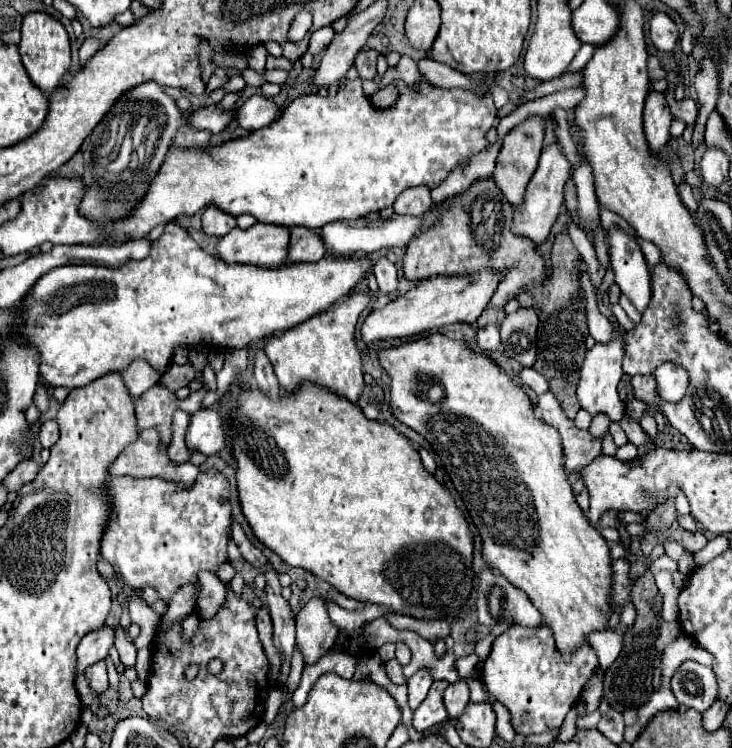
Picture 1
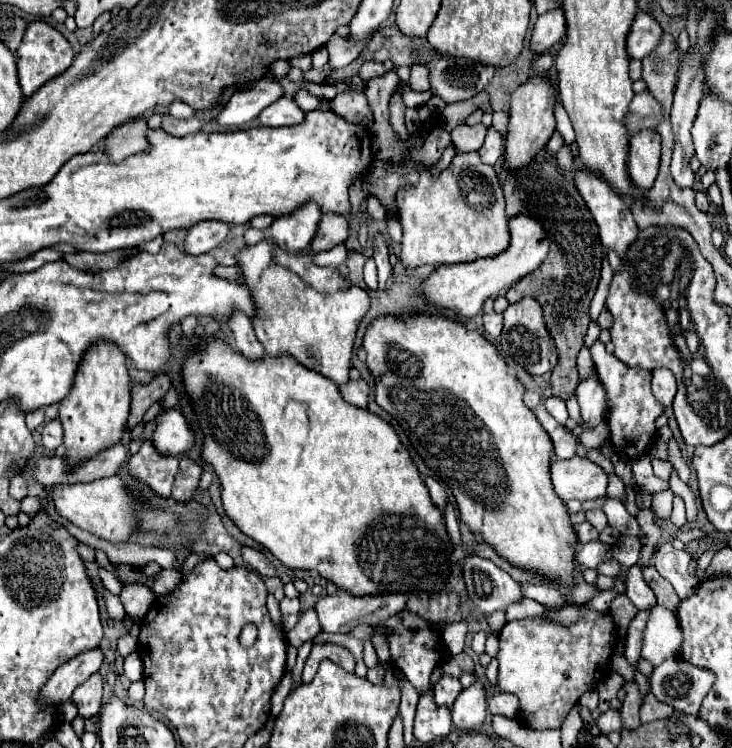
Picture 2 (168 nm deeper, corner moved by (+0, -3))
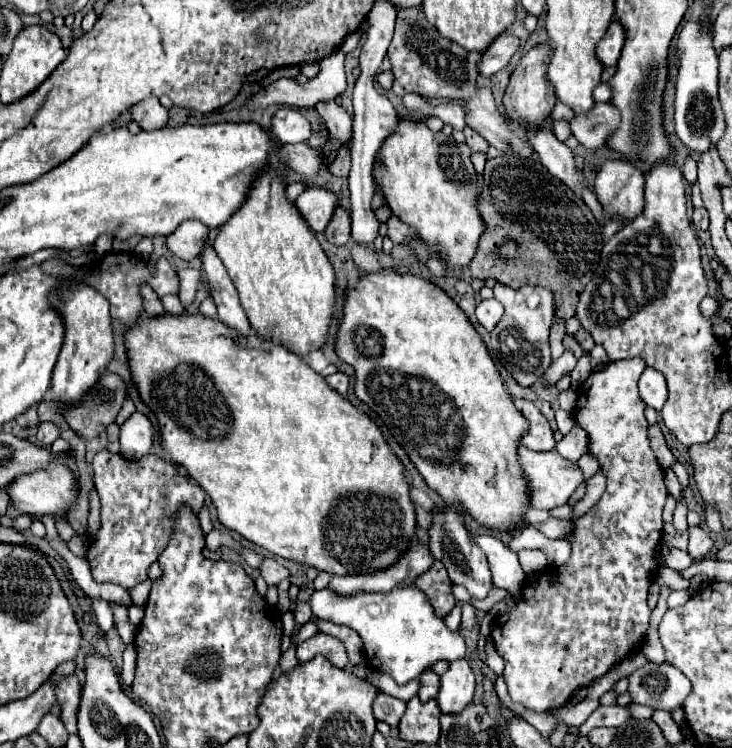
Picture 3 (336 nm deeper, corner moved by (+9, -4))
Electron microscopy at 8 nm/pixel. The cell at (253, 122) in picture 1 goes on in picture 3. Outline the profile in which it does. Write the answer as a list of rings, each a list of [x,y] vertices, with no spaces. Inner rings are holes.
[[[282,106],[272,116],[272,132],[282,144],[298,144],[310,138],[312,126],[298,110]]]

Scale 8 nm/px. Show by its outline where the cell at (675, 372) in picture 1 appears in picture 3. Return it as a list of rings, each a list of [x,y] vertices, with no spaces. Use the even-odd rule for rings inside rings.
[[[646,368],[640,376],[640,382],[638,382],[638,390],[640,390],[640,398],[652,406],[654,410],[662,410],[664,402],[666,402],[666,396],[668,396],[668,390],[666,390],[666,380],[664,376],[654,370],[654,368]]]

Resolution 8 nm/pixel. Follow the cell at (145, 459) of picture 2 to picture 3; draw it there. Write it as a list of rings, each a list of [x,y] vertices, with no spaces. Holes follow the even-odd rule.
[[[108,450],[98,452],[94,456],[94,486],[102,504],[102,528],[98,532],[98,540],[92,542],[88,550],[90,570],[96,582],[112,582],[122,588],[134,588],[148,578],[148,566],[154,564],[158,554],[166,548],[172,532],[172,514],[178,510],[178,506],[188,504],[192,506],[194,514],[198,514],[206,498],[206,492],[200,486],[192,486],[184,476],[178,476],[176,464],[154,454],[146,454],[146,458],[140,460],[126,460]]]

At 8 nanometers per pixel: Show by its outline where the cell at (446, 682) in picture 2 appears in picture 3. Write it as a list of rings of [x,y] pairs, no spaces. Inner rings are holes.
[[[426,670],[426,672],[422,672],[420,680],[422,680],[422,686],[420,686],[418,698],[420,698],[422,702],[426,702],[426,700],[430,700],[430,698],[436,698],[436,696],[438,696],[438,690],[440,690],[440,676]]]

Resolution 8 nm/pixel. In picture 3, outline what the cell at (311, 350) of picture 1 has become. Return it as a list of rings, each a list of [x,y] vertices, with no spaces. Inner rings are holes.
[[[266,170],[266,174],[262,174],[262,178],[254,182],[254,190],[250,190],[250,194],[252,196],[248,198],[248,204],[242,210],[238,210],[238,214],[234,214],[234,218],[230,218],[226,226],[220,228],[214,242],[214,250],[240,294],[240,304],[256,336],[264,340],[274,340],[290,352],[298,354],[300,358],[306,358],[310,352],[322,350],[328,336],[328,328],[336,306],[334,268],[328,256],[324,254],[320,242],[316,240],[314,232],[310,232],[310,228],[302,222],[294,202],[286,200],[282,178]]]

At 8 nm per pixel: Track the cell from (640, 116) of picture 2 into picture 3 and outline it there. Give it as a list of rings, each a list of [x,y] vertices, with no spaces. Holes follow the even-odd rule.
[[[600,102],[590,114],[580,114],[570,120],[570,130],[588,150],[606,146],[606,140],[616,132],[620,110],[612,102]]]

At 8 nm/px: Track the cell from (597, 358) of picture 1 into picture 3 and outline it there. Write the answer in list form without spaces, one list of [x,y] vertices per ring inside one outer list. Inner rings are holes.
[[[574,426],[556,446],[556,450],[560,452],[562,458],[576,462],[580,456],[584,456],[588,452],[588,434],[580,428]]]

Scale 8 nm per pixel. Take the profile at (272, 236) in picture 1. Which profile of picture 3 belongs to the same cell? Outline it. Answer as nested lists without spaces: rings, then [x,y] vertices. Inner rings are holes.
[[[318,186],[306,188],[306,192],[302,192],[294,204],[296,204],[296,210],[300,212],[302,220],[310,226],[312,232],[324,232],[326,224],[332,218],[334,208],[338,206],[336,196]]]

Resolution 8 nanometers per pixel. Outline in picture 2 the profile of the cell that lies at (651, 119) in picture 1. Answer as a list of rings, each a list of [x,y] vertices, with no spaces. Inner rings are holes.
[[[643,129],[631,137],[627,173],[637,189],[647,191],[653,187],[659,171],[659,155],[661,137],[655,129]]]

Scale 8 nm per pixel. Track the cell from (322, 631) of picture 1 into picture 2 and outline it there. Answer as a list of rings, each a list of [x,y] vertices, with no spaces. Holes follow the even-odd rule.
[[[339,591],[335,595],[325,595],[319,599],[319,603],[315,605],[315,611],[319,615],[319,623],[323,627],[323,631],[327,633],[349,633],[351,629],[355,629],[361,623],[379,627],[381,621],[389,619],[391,615],[397,615],[401,609],[405,609],[407,605],[407,597],[403,597],[403,593],[381,593],[375,597],[355,597],[351,593]]]

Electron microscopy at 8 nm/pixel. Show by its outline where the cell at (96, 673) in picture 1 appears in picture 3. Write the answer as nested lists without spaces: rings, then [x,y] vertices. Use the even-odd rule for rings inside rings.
[[[64,678],[58,684],[58,704],[62,708],[62,722],[68,732],[78,730],[78,710],[82,698],[82,682],[74,678]]]

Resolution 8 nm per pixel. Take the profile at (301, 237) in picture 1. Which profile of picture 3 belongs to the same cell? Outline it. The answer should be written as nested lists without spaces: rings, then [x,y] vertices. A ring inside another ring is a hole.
[[[338,206],[324,230],[324,238],[334,246],[344,246],[350,240],[350,214]]]

